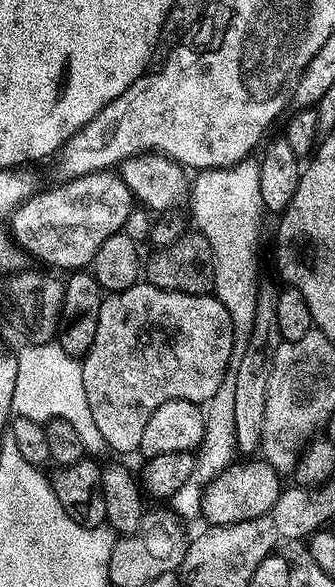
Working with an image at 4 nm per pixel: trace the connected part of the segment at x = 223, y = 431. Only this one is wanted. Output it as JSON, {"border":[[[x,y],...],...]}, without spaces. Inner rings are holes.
{"border":[[[227,381],[214,393],[205,404],[205,428],[201,445],[196,452],[197,464],[187,477],[186,483],[179,488],[179,493],[175,493],[171,498],[171,505],[185,519],[198,518],[201,515],[201,498],[217,477],[228,467],[234,466],[237,455],[237,442],[235,441],[235,385],[232,381]]]}

